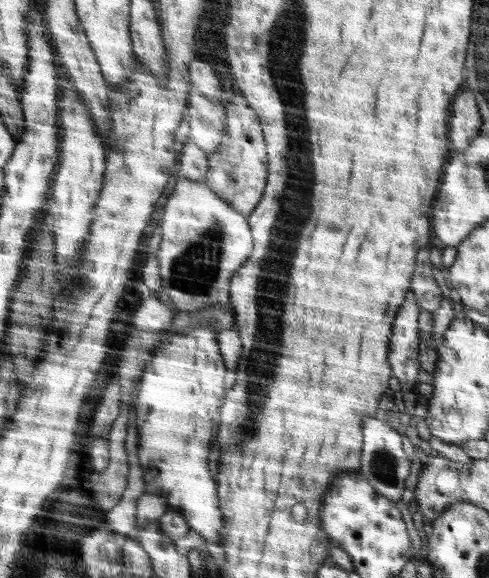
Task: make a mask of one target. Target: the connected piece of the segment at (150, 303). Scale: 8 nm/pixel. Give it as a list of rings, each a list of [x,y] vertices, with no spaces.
[[[157,296],[141,301],[132,317],[132,324],[137,330],[163,331],[172,324],[172,308],[160,301]]]

